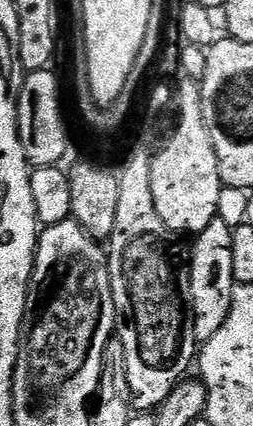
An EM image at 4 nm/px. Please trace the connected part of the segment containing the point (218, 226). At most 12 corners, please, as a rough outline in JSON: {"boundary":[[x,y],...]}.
{"boundary":[[215,220],[189,250],[194,340],[232,307],[232,235]]}

